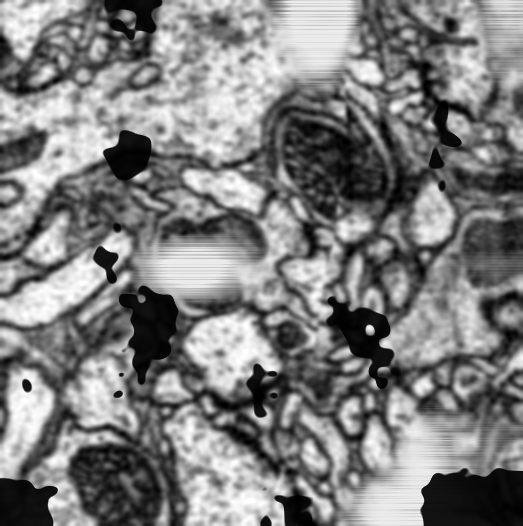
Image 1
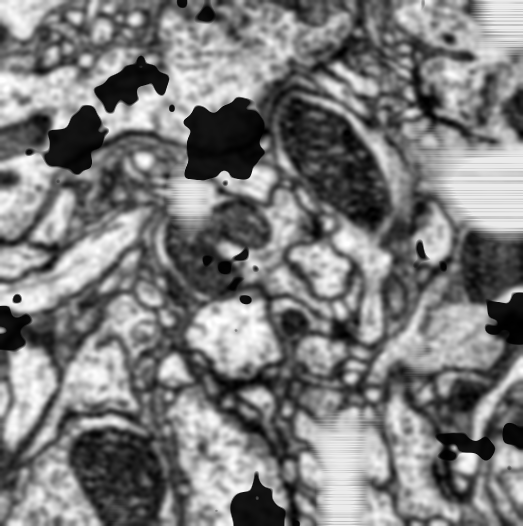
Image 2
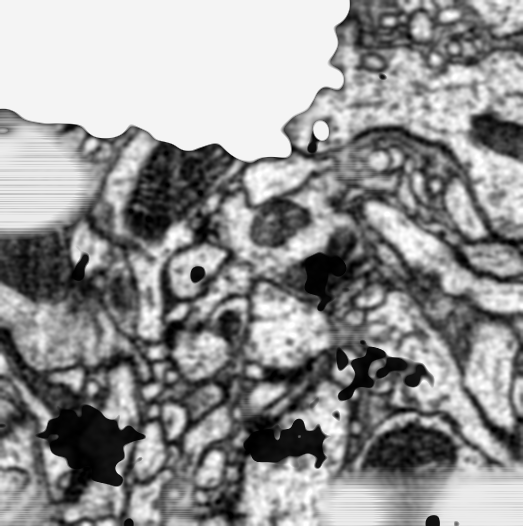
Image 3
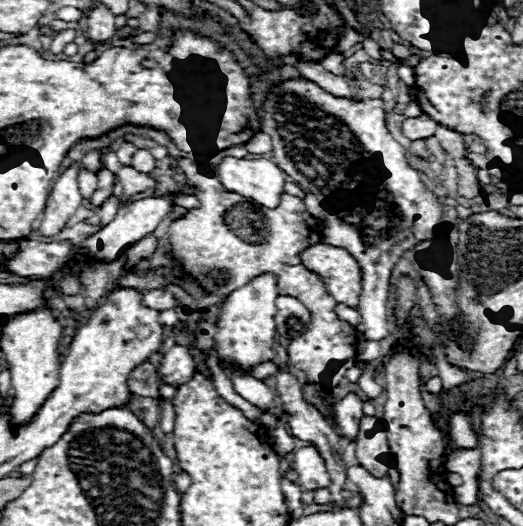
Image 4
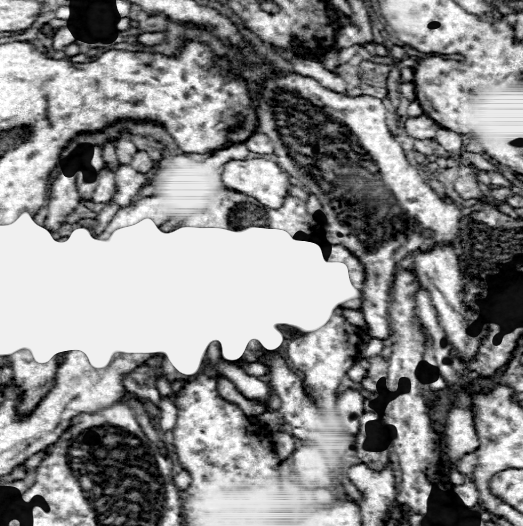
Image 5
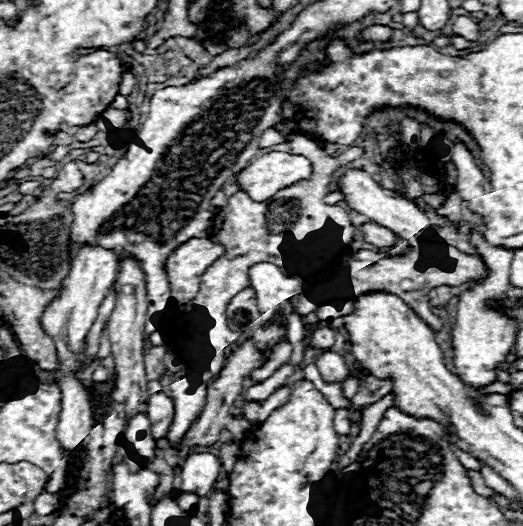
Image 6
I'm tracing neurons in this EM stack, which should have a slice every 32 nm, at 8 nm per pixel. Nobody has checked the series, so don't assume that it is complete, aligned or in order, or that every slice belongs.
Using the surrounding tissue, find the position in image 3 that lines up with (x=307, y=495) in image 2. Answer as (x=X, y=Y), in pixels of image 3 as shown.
(x=215, y=495)

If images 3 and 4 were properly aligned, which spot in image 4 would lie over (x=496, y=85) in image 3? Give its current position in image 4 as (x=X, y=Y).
(x=26, y=85)

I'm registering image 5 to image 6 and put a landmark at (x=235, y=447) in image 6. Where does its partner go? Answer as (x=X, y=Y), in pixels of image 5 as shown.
(x=275, y=440)

